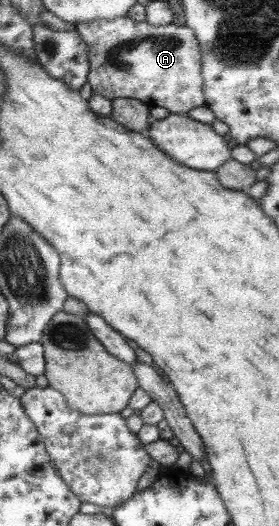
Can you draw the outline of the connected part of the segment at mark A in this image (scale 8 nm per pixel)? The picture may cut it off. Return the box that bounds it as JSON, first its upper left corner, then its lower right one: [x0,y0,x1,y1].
[73,17,204,114]

